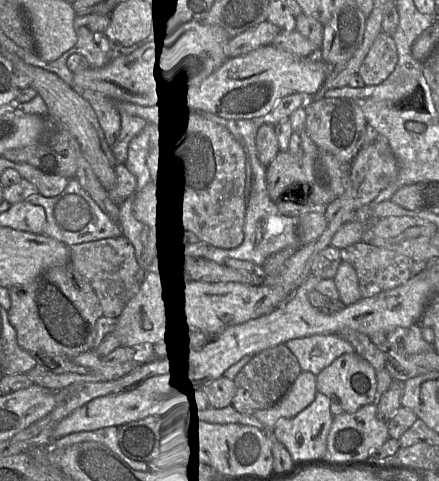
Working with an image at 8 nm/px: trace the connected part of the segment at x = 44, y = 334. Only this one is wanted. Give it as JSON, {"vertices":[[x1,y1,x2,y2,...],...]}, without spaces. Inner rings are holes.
{"vertices":[[71,263,51,267,33,281,23,285,8,287,11,307,9,321,16,330,19,346,29,352,38,366,53,374,78,373,86,375,93,372,73,363,80,354,92,350,96,337,96,322,103,315,99,299,89,282,79,274]]}

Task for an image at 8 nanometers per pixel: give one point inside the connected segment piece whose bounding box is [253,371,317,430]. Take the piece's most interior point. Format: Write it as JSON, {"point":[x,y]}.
{"point":[302,392]}

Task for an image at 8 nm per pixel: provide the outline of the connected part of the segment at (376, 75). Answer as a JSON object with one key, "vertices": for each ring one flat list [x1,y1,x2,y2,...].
{"vertices":[[381,32,371,45,358,74,366,86,379,85,393,72,398,53,392,36]]}

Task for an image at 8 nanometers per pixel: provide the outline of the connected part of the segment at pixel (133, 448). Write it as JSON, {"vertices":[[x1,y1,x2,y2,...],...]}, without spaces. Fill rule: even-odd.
{"vertices":[[148,416,117,426,120,449,133,460,150,462,158,455,160,426,161,416]]}

